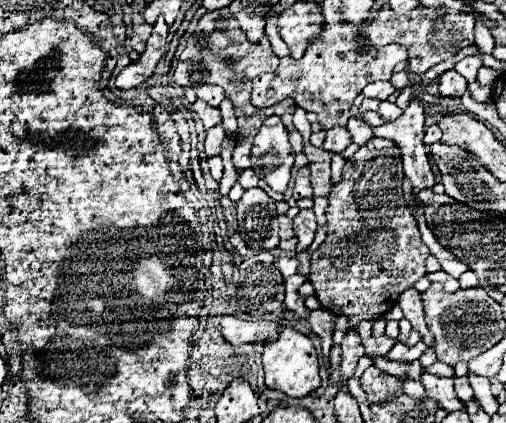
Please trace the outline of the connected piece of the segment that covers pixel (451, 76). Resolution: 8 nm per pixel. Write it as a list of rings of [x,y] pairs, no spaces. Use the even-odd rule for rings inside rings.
[[[447,70],[439,80],[439,94],[447,98],[461,98],[467,90],[467,80],[455,70]]]

